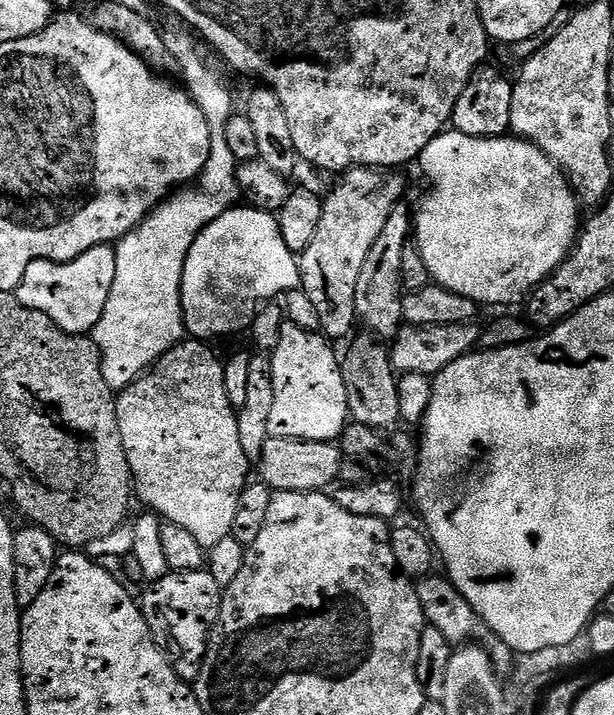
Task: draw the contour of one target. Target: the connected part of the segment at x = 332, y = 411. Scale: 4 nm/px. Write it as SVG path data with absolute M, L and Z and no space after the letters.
M288 322L280 332L278 344L270 352L273 366L274 406L268 435L314 442L336 442L350 423L346 383L341 361L333 345L320 332L308 332Z

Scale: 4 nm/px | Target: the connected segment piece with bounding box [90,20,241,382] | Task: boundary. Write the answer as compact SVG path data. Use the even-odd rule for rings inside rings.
M170 20L164 26L163 42L171 59L184 69L186 90L196 105L206 116L207 125L210 126L211 150L210 158L206 162L204 171L199 177L197 186L184 186L173 191L168 199L161 200L157 208L152 209L141 224L132 232L124 235L123 240L115 245L116 250L116 277L114 286L110 286L110 298L106 298L106 310L102 310L102 318L90 333L91 340L100 348L100 355L104 361L104 376L110 382L124 380L131 382L145 370L185 339L184 315L180 305L180 283L182 270L186 262L186 254L190 254L190 246L194 238L198 238L200 231L214 218L226 214L237 207L241 199L240 187L236 181L238 161L234 154L230 154L230 144L226 139L225 127L234 115L234 102L228 84L221 70L208 59L204 58L196 48L193 31L183 21Z

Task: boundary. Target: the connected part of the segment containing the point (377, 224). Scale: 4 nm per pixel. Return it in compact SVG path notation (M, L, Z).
M386 168L347 169L339 177L336 189L323 197L324 213L322 222L314 234L314 242L299 253L300 287L310 294L318 310L320 332L329 341L337 342L343 336L353 335L352 327L357 327L354 294L358 290L358 274L370 254L370 246L378 242L386 218L395 210L396 205L405 199L404 180L401 173Z

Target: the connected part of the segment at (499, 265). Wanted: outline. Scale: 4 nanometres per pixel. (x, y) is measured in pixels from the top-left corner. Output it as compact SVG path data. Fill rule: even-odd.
M445 130L428 143L426 150L420 153L418 161L419 167L424 167L424 176L428 179L428 184L432 189L425 194L420 209L415 209L414 212L414 245L420 252L431 279L437 285L452 291L455 295L465 296L480 306L483 304L512 304L519 296L527 297L532 289L537 288L546 277L551 276L563 264L582 231L582 220L580 224L582 204L576 193L572 191L568 177L560 171L557 164L544 151L531 144L529 140L508 139L507 135L467 136L455 130Z

